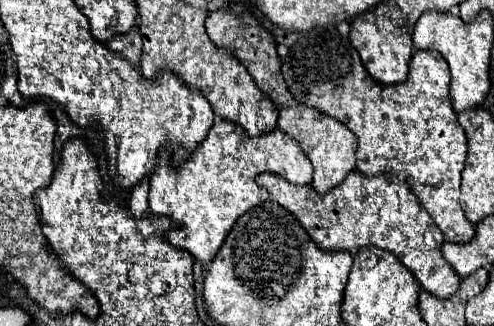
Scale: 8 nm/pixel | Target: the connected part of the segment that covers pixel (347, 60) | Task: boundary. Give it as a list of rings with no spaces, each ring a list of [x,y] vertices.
[[[336,26],[312,28],[306,32],[294,34],[292,42],[288,44],[288,56],[282,60],[282,74],[290,88],[290,92],[304,104],[338,118],[344,122],[358,138],[356,150],[356,168],[362,174],[380,174],[392,170],[398,178],[406,180],[408,186],[418,196],[420,204],[428,210],[434,224],[442,230],[444,238],[456,244],[470,242],[474,238],[474,226],[464,216],[460,206],[460,185],[462,168],[466,160],[466,134],[464,128],[458,124],[456,112],[450,104],[450,70],[446,60],[436,54],[434,50],[416,50],[410,58],[410,72],[408,78],[400,84],[384,86],[376,82],[368,70],[364,68],[358,52],[352,48],[350,40],[340,36]]]

